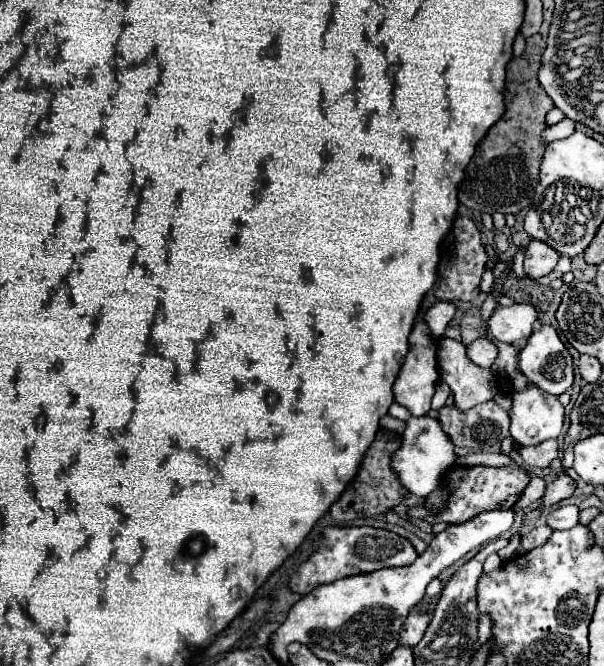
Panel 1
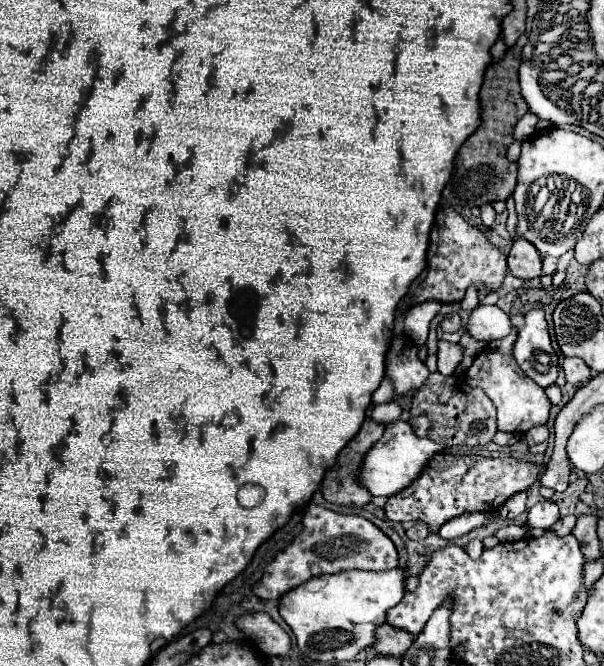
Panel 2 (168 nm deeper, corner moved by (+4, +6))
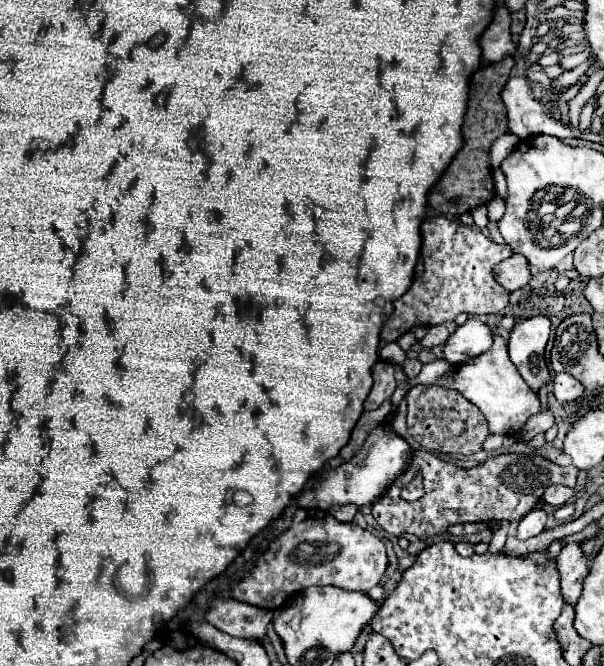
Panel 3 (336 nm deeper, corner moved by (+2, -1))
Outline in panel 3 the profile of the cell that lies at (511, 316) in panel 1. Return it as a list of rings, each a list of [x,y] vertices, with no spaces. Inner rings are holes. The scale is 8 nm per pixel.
[[[469,318],[467,324],[459,326],[443,346],[443,358],[449,364],[461,364],[475,354],[481,354],[491,344],[491,328],[477,318]]]

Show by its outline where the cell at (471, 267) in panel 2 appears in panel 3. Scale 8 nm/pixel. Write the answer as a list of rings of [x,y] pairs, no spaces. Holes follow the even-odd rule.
[[[435,216],[435,218],[427,218],[421,224],[421,260],[423,260],[423,274],[417,276],[411,284],[411,288],[393,302],[395,310],[389,316],[389,320],[385,322],[383,330],[381,330],[381,340],[383,342],[395,342],[401,334],[417,328],[417,326],[437,326],[437,324],[445,324],[455,320],[457,314],[465,312],[469,316],[481,316],[481,314],[499,314],[507,304],[509,304],[509,292],[501,290],[501,286],[497,286],[497,282],[493,280],[493,266],[505,258],[509,258],[513,252],[509,250],[509,246],[505,244],[495,244],[491,242],[485,234],[481,234],[481,230],[463,226],[455,220],[449,220],[445,216]]]

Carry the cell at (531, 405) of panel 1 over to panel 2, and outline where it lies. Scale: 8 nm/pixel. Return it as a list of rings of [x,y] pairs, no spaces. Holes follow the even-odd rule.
[[[483,351],[475,357],[473,365],[467,369],[465,375],[467,383],[471,387],[479,387],[485,391],[485,395],[495,403],[497,407],[497,423],[499,431],[507,433],[527,433],[533,427],[545,425],[551,413],[551,401],[545,395],[545,389],[531,383],[523,371],[519,371],[519,365],[511,355],[501,355],[495,351]]]

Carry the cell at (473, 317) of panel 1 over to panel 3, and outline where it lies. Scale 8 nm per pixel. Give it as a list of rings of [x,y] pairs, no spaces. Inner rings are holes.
[[[447,322],[447,324],[441,324],[441,326],[431,326],[427,330],[427,334],[419,340],[419,346],[423,348],[433,348],[433,346],[443,346],[445,338],[449,334],[453,334],[453,330],[457,328],[455,322]]]

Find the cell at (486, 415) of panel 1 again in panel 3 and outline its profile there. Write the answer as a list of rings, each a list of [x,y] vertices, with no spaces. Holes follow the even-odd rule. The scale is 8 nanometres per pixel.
[[[419,384],[407,392],[407,406],[409,406],[409,412],[407,412],[409,436],[429,452],[451,454],[451,456],[457,456],[457,454],[471,456],[477,450],[481,450],[481,444],[489,434],[487,422],[485,418],[481,418],[481,412],[477,410],[477,406],[461,398],[461,394],[455,394],[455,390]]]

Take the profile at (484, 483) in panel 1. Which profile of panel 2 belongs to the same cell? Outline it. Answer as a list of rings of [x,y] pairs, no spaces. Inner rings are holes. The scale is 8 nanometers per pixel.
[[[437,453],[411,487],[389,497],[385,515],[401,523],[419,519],[431,527],[431,533],[437,533],[443,523],[467,511],[497,511],[513,493],[529,489],[537,479],[537,471],[537,465],[515,457]]]

